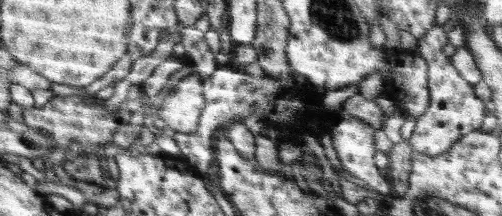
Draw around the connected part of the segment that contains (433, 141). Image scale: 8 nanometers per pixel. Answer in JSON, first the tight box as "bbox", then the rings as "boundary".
{"bbox":[410,26,485,156],"boundary":[[[441,26],[430,29],[425,36],[417,42],[416,53],[428,63],[428,90],[430,93],[429,107],[425,113],[416,118],[411,137],[410,146],[419,153],[428,156],[444,154],[462,135],[481,129],[485,111],[485,103],[474,94],[473,86],[463,79],[450,62],[449,56],[443,52],[447,45],[447,33]]]}

